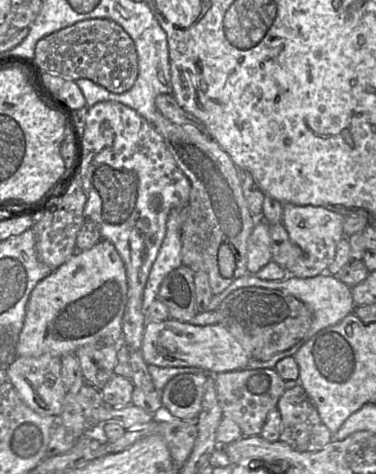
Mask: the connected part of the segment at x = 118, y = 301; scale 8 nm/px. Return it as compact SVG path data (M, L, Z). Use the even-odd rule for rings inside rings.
M102 239L89 250L76 251L32 290L15 346L16 356L48 353L62 357L84 346L119 345L127 299L125 264L111 242Z

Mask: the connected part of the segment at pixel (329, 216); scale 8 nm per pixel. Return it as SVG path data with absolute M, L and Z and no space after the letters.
M283 204L282 224L290 240L302 250L302 256L289 269L288 275L303 279L326 273L335 258L338 243L345 237L343 232L344 220L343 215L323 207Z

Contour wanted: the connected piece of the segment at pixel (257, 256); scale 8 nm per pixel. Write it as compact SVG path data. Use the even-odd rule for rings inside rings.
M257 218L247 246L247 269L255 274L272 261L270 224Z

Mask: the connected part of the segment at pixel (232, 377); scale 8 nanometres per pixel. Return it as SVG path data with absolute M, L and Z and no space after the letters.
M244 368L214 375L217 398L223 417L229 417L239 427L242 437L260 436L269 412L277 409L285 389L285 381L275 369Z

